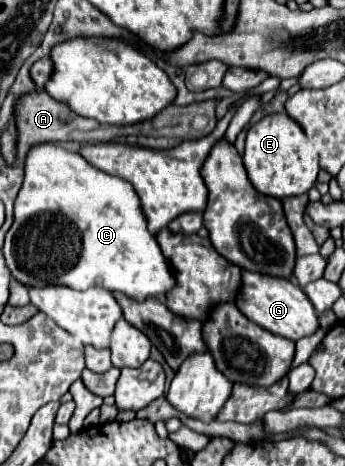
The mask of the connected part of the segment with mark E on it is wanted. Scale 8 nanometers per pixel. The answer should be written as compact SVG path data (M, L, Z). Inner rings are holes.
M271 113L255 125L251 125L245 139L243 163L253 187L259 193L277 199L307 193L313 187L319 173L319 155L311 139L305 135L301 125L293 121L287 113Z

